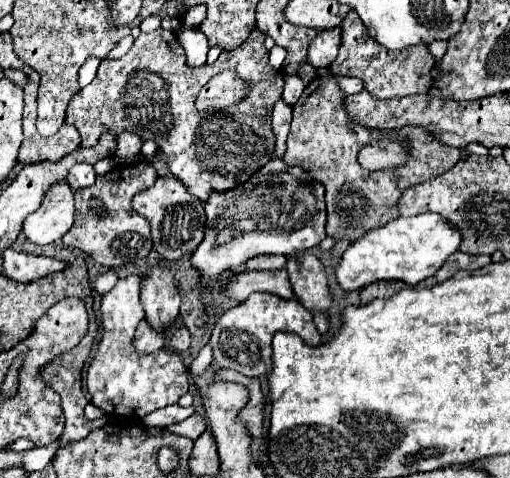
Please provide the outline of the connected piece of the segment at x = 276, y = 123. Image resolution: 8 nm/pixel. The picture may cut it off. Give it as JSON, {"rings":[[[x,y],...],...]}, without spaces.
{"rings":[[[279,100],[277,106],[273,108],[273,116],[271,116],[273,134],[277,136],[277,146],[275,146],[275,156],[277,158],[283,158],[285,138],[289,134],[289,124],[291,124],[291,106],[287,106],[283,100]]]}

